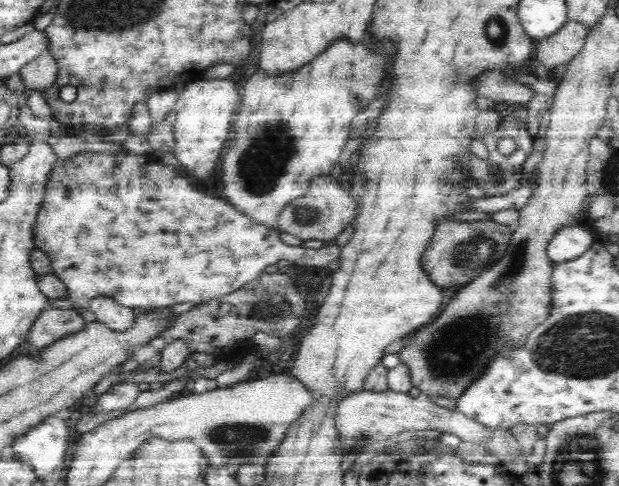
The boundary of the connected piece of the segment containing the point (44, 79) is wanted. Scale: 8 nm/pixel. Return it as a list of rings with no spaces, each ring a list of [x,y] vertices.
[[[49,52],[37,55],[18,70],[27,89],[45,92],[57,80],[58,64]]]

